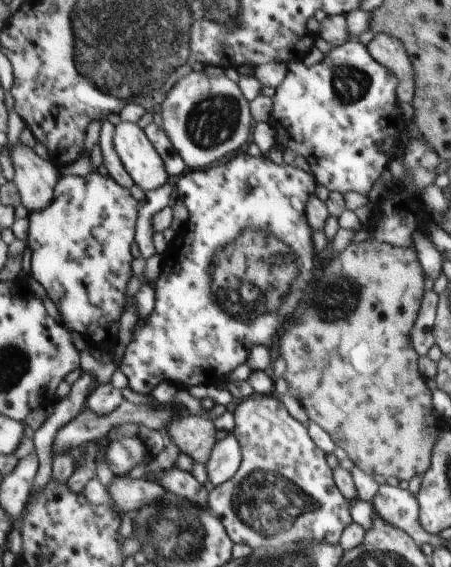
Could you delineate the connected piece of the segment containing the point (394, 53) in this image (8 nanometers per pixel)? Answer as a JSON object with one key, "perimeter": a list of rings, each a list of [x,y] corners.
{"perimeter":[[[375,33],[366,45],[377,63],[396,74],[399,80],[397,94],[401,103],[410,103],[415,95],[416,74],[403,43],[390,34]]]}

